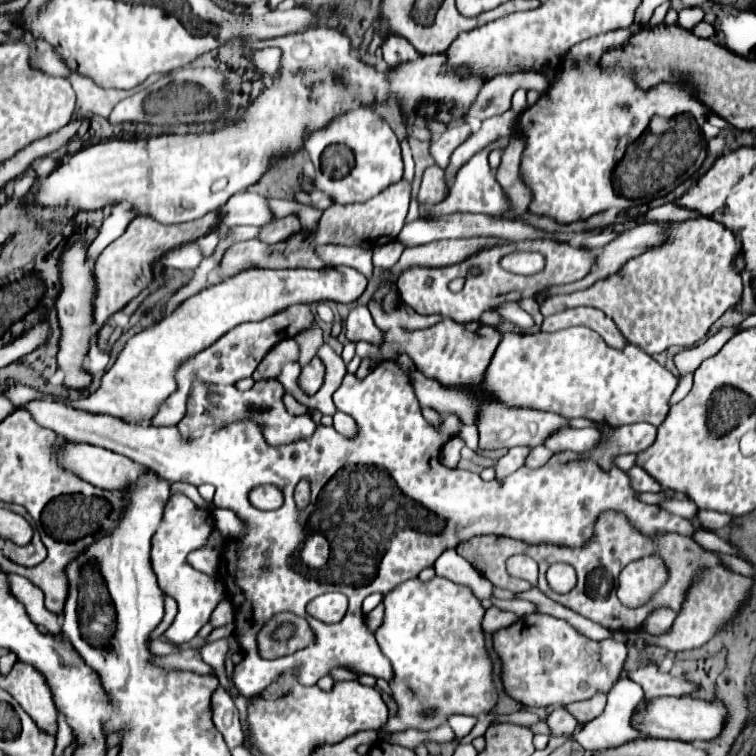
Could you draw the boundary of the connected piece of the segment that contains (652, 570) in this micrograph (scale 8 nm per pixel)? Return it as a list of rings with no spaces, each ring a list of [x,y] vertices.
[[[648,556],[626,566],[616,585],[616,596],[624,606],[642,606],[666,582],[666,568],[658,556]]]

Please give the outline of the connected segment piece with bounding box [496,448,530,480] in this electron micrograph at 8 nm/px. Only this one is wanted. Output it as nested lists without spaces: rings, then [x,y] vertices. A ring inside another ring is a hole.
[[[510,448],[506,456],[502,456],[496,464],[496,480],[504,480],[506,476],[524,465],[526,454],[530,452],[530,448]]]

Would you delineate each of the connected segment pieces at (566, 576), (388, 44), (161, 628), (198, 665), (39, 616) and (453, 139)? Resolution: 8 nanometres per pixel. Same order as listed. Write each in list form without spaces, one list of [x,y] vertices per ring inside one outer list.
[[[552,564],[548,568],[548,584],[554,592],[570,592],[576,584],[576,572],[568,564]]]
[[[386,36],[386,40],[382,42],[382,58],[390,68],[394,68],[398,64],[404,64],[404,62],[418,58],[418,52],[414,50],[414,46],[406,38]]]
[[[164,596],[164,618],[158,624],[158,628],[154,628],[154,634],[150,634],[150,640],[160,638],[166,632],[166,628],[172,624],[174,616],[176,616],[176,600],[170,598],[170,596]]]
[[[182,648],[180,652],[172,652],[168,656],[154,656],[154,664],[160,668],[174,668],[174,670],[194,670],[198,674],[212,674],[214,670],[202,660],[200,650]]]
[[[8,574],[10,580],[10,592],[14,592],[14,596],[24,604],[30,620],[34,620],[34,624],[42,624],[46,626],[46,630],[50,634],[60,634],[60,620],[54,612],[46,610],[44,606],[44,594],[26,578],[18,576],[18,574]]]
[[[464,122],[464,124],[458,124],[458,126],[448,126],[438,138],[432,140],[432,144],[430,144],[430,156],[434,158],[434,162],[436,162],[440,168],[446,168],[452,152],[454,152],[468,136],[470,136],[470,126],[468,126],[466,122]]]

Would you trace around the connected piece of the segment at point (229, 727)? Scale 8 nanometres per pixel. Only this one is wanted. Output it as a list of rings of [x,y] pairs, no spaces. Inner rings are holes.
[[[218,686],[211,696],[211,703],[214,704],[212,706],[214,708],[214,714],[212,714],[214,726],[224,736],[228,750],[240,746],[244,742],[244,734],[242,734],[242,728],[240,728],[238,710],[236,710],[230,695],[226,694],[221,686]]]

